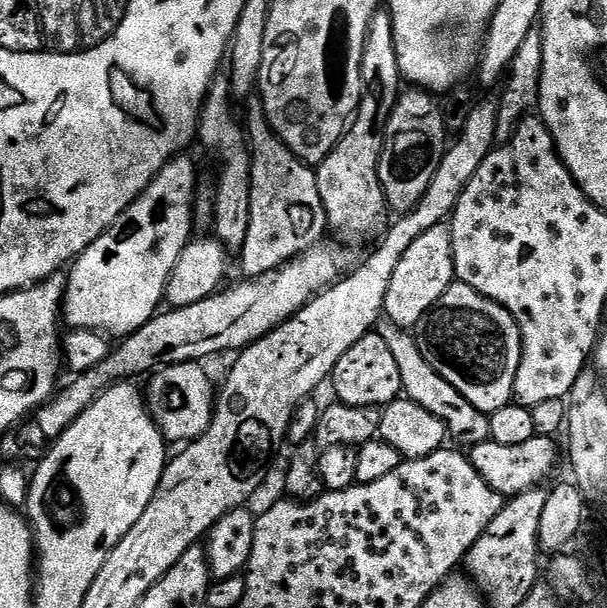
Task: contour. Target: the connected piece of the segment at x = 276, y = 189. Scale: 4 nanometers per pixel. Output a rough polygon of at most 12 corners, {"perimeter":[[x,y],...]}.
{"perimeter":[[248,122],[252,216],[240,257],[256,278],[327,233],[318,175]]}

